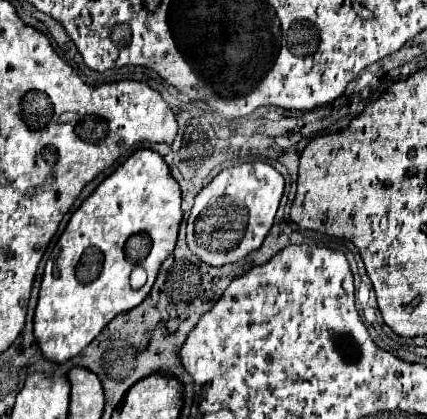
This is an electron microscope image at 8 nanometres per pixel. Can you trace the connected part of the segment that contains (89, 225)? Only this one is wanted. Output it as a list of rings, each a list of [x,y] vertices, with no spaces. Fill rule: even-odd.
[[[139,149],[135,151],[123,167],[117,167],[81,205],[79,209],[71,215],[63,235],[59,237],[57,245],[53,247],[41,289],[39,289],[39,299],[35,307],[35,317],[33,317],[33,335],[37,339],[37,347],[41,349],[43,357],[53,363],[65,363],[71,357],[79,355],[85,347],[91,345],[91,341],[105,329],[105,325],[119,313],[129,311],[137,307],[147,293],[151,291],[155,277],[163,265],[163,261],[173,253],[175,241],[177,241],[177,227],[181,223],[181,191],[177,181],[171,177],[169,167],[165,165],[163,157],[149,151],[149,149]],[[143,233],[153,241],[153,247],[143,261],[143,269],[147,271],[147,283],[141,289],[133,289],[129,285],[129,275],[133,271],[133,265],[125,261],[123,247],[125,241],[135,235]]]

